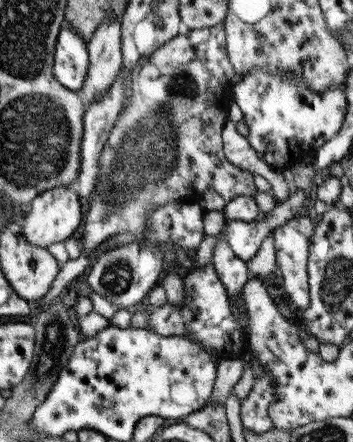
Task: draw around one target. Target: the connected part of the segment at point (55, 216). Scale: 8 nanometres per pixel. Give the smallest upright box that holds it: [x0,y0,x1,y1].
[21,186,81,249]

